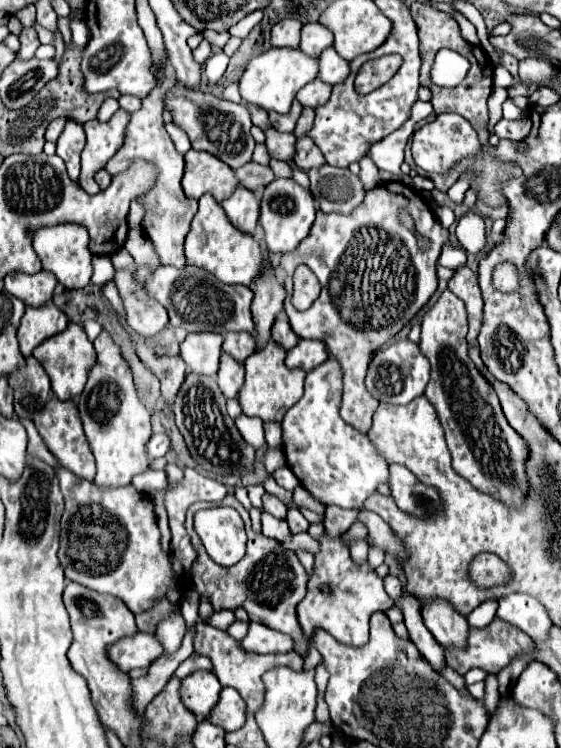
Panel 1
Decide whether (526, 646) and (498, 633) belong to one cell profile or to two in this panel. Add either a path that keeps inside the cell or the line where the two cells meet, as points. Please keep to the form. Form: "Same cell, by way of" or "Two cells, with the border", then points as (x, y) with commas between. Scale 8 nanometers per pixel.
Same cell, by way of (522, 650)

